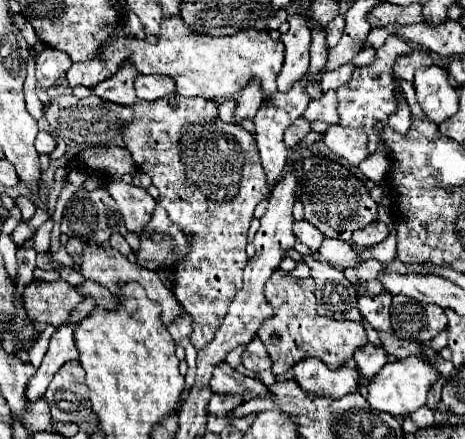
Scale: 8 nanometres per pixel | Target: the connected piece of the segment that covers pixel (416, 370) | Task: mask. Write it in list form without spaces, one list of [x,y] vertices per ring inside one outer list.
[[[408,356],[404,360],[388,362],[368,384],[368,402],[372,408],[380,412],[388,412],[392,416],[410,416],[414,410],[426,404],[426,394],[430,386],[438,380],[440,372],[422,356]]]

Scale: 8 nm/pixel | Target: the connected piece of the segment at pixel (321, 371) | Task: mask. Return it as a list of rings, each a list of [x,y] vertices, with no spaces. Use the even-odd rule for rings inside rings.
[[[306,358],[294,366],[296,382],[300,382],[304,392],[312,392],[316,396],[340,398],[344,394],[358,392],[360,372],[342,366],[338,370],[330,370],[318,358]]]

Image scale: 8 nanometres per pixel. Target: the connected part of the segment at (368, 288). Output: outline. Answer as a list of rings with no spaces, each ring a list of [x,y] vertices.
[[[370,259],[359,268],[346,268],[344,274],[352,282],[357,293],[384,294],[386,288],[382,286],[382,282],[379,280],[381,270],[382,264],[376,259]]]

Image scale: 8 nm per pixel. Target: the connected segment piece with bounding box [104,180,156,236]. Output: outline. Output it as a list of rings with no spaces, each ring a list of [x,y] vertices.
[[[108,180],[104,184],[108,194],[116,200],[122,216],[124,216],[124,226],[132,234],[142,234],[144,226],[150,222],[152,212],[154,212],[154,198],[144,188],[126,184],[122,180]]]

